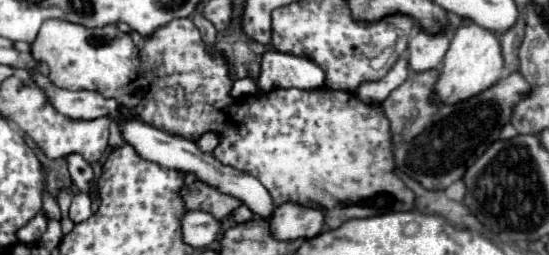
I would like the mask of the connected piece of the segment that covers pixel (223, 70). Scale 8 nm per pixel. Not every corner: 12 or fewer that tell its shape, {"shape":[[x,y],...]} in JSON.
{"shape":[[191,18],[131,34],[47,20],[31,56],[327,224],[413,210],[381,106],[231,98]]}

